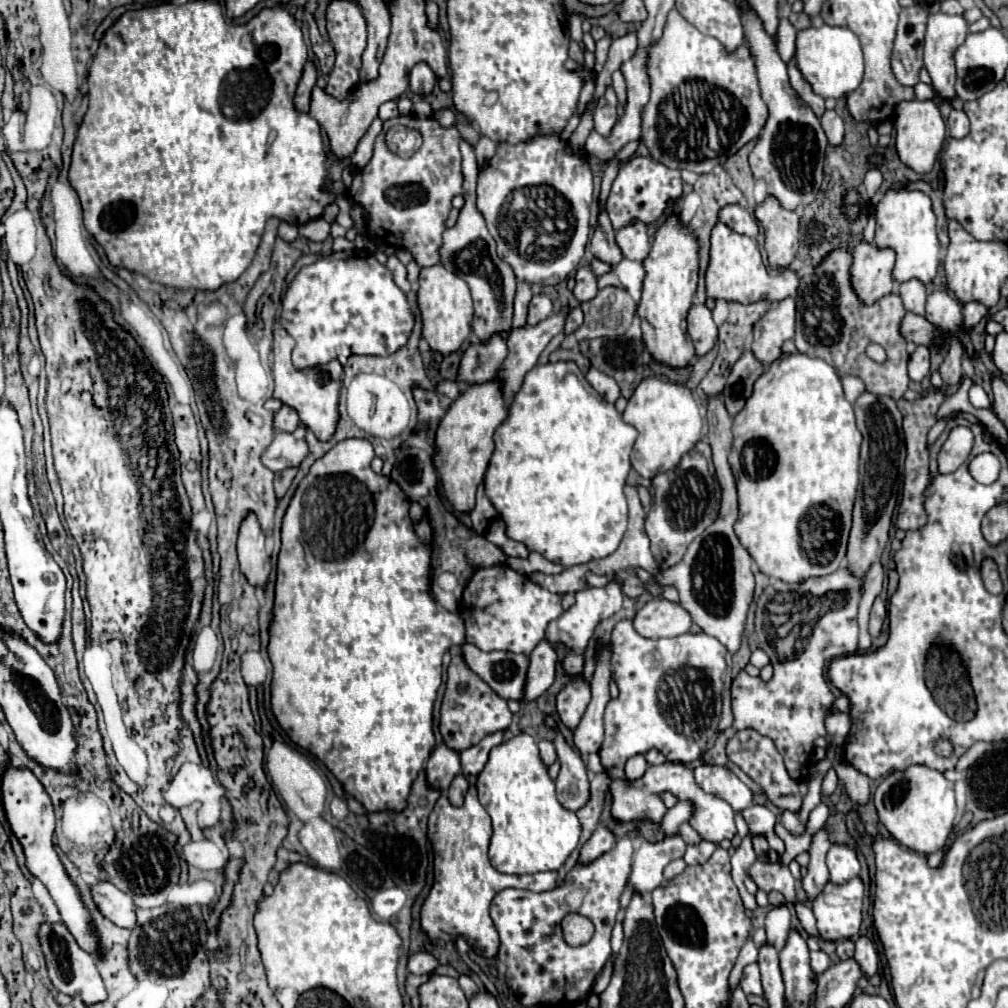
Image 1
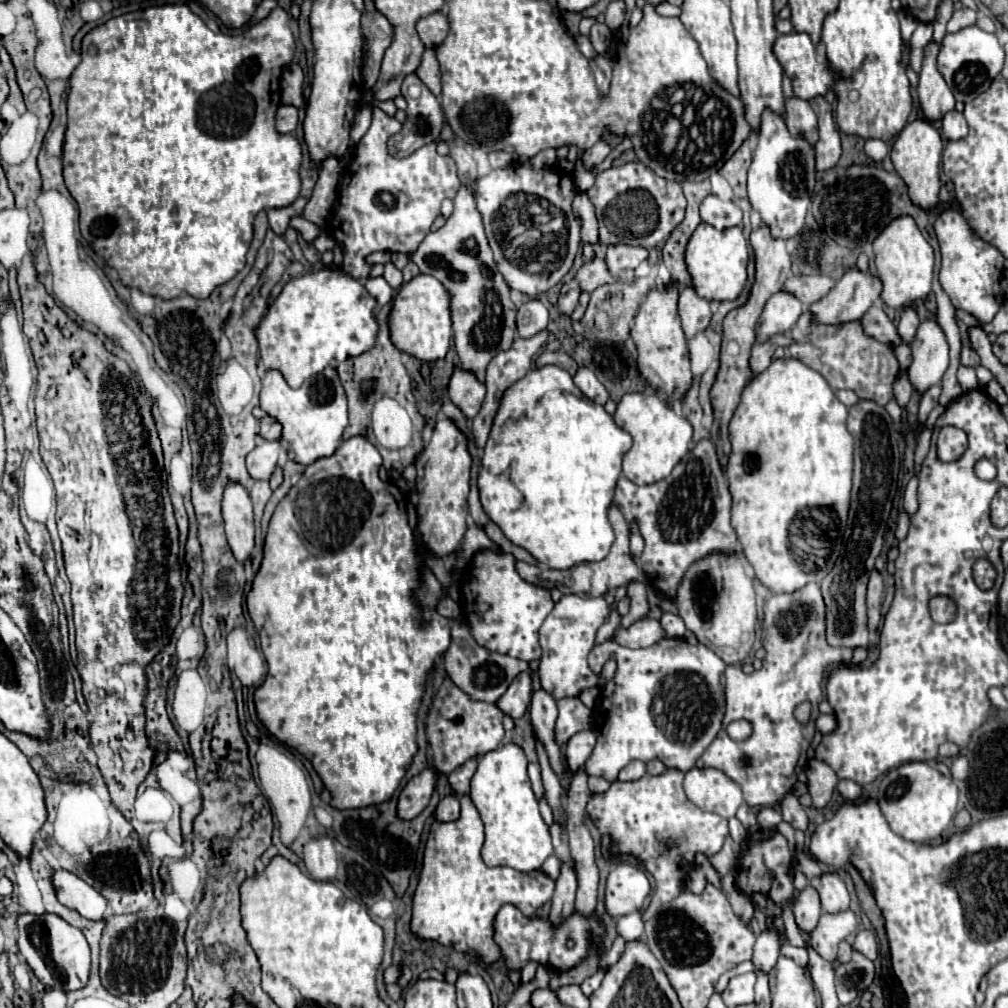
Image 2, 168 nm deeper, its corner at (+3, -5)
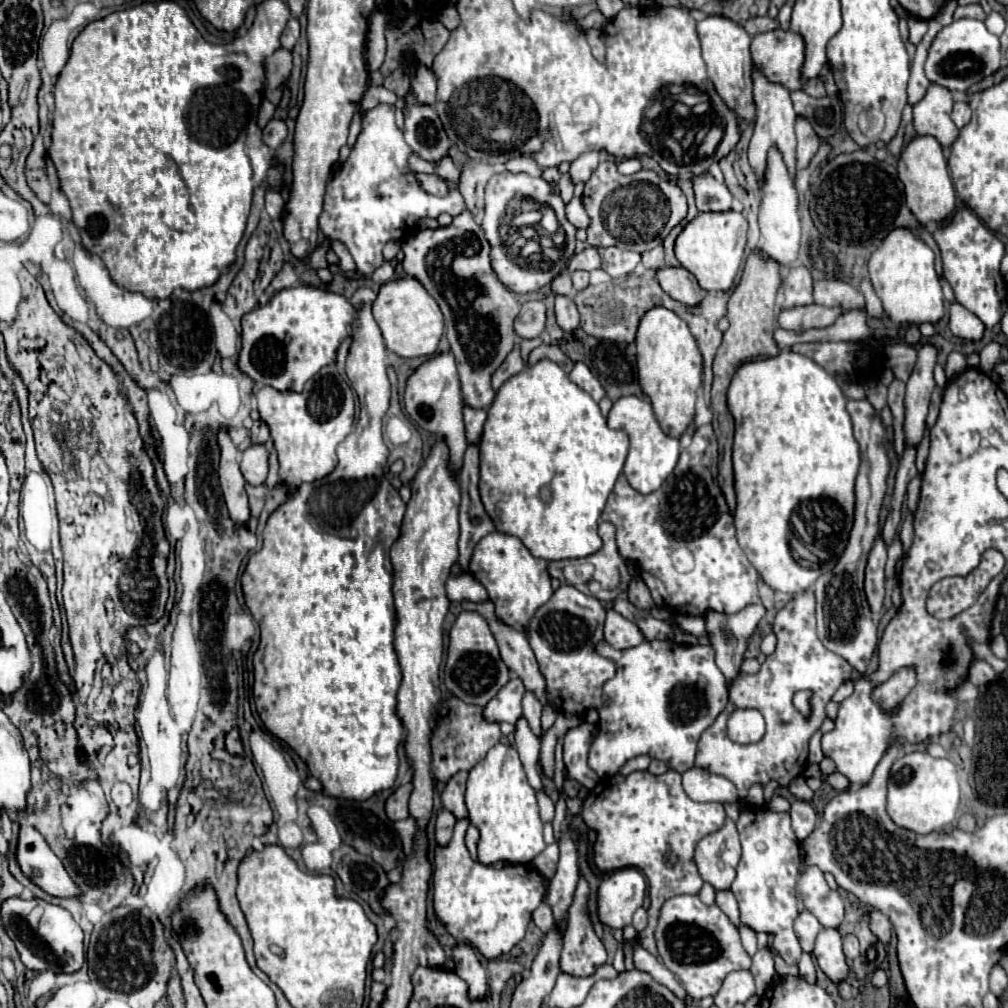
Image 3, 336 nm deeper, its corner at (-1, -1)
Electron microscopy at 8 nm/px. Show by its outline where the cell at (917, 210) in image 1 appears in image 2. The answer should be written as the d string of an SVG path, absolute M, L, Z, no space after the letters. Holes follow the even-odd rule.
M912 217L894 219L874 241L874 255L870 257L870 273L882 281L882 301L892 307L906 307L918 299L926 299L932 291L934 251L922 237Z

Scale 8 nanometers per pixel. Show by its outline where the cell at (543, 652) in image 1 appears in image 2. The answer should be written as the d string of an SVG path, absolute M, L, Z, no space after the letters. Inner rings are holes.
M528 669L510 683L508 691L496 701L496 705L504 715L510 715L512 719L520 719L528 711L530 695L532 695L532 677Z

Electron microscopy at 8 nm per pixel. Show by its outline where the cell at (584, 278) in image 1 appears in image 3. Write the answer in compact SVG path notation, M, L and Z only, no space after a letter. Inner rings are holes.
M556 297L556 321L564 331L574 331L578 327L578 307L572 297Z

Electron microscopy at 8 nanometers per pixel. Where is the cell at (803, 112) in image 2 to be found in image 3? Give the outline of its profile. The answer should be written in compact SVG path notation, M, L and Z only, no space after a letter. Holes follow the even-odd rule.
M806 117L796 119L796 139L798 139L796 167L804 169L804 167L808 167L810 159L814 157L814 153L818 151L818 145L820 145L820 137L814 133L814 127Z

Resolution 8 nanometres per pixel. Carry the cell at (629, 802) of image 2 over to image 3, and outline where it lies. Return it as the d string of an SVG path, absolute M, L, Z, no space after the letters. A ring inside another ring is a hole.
M672 769L664 775L658 775L658 777L648 771L634 771L628 777L614 775L614 777L602 779L584 799L582 819L588 827L596 829L596 833L598 833L598 839L594 843L594 861L600 871L616 871L616 869L624 869L624 867L636 867L646 875L652 905L648 911L648 925L644 931L638 933L638 941L646 951L650 951L658 957L656 945L654 945L654 929L656 929L656 921L658 921L658 911L660 911L662 903L674 895L700 891L704 881L702 881L698 867L694 863L694 849L702 837L718 831L724 825L724 821L726 821L724 805L722 803L696 803L696 801L692 801L682 789L680 773L676 773Z

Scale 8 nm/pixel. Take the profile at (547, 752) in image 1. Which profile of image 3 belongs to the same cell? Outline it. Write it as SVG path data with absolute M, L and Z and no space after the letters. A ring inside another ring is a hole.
M538 791L536 793L536 799L538 799L538 807L540 807L540 817L542 821L552 821L554 819L554 803L552 799L544 793L544 791Z

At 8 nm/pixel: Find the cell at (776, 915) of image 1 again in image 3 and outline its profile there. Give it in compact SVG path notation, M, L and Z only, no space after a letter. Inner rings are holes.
M768 945L764 949L756 951L756 955L752 957L750 971L754 973L758 995L762 995L768 989L768 985L772 983L772 977L776 973L776 969L774 969L774 953L772 953L772 949Z

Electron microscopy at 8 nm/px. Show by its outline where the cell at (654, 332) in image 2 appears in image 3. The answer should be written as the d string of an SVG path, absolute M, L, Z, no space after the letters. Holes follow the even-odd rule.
M652 307L644 313L636 335L638 383L650 397L658 423L670 437L680 437L694 417L696 391L702 379L702 355L686 321L666 307Z

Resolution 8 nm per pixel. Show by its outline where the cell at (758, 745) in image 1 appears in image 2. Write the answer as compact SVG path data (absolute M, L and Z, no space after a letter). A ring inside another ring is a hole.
M788 793L788 795L780 801L780 809L782 809L784 821L788 821L794 829L806 831L806 827L808 827L808 815L806 815L804 807L798 803L796 795Z

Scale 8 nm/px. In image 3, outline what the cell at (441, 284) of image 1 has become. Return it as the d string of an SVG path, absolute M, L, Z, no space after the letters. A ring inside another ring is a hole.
M414 277L388 281L380 287L374 301L374 319L382 329L386 349L400 357L428 357L438 351L444 333L444 315L436 299Z

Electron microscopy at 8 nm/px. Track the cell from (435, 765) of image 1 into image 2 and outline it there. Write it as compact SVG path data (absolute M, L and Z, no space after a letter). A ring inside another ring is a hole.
M424 769L420 775L412 777L404 785L404 789L400 791L400 797L398 797L398 807L396 807L398 817L408 821L422 813L422 809L428 805L432 791L436 787L436 777L438 775L434 769Z

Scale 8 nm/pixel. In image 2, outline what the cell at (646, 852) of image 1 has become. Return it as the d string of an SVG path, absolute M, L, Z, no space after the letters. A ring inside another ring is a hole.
M614 861L606 879L604 905L612 917L622 917L640 909L650 893L650 881L644 869L636 869L630 863Z

